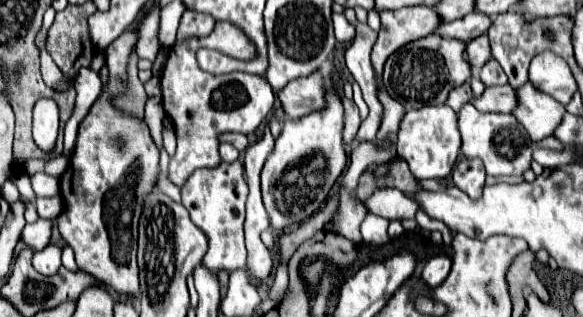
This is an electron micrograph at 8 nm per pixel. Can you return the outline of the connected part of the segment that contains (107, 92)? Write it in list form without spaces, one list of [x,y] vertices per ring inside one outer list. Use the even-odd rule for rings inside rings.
[[[136,27],[124,31],[116,41],[112,41],[106,49],[106,67],[108,67],[108,83],[102,89],[100,97],[90,107],[88,115],[82,119],[78,127],[76,145],[64,175],[60,177],[60,197],[64,203],[62,213],[58,215],[58,229],[62,239],[74,249],[78,267],[100,279],[100,283],[112,287],[120,295],[136,297],[138,295],[138,265],[136,265],[136,235],[138,235],[138,219],[144,207],[144,195],[150,195],[156,187],[160,167],[158,167],[158,147],[150,137],[150,129],[146,121],[130,111],[124,111],[114,105],[114,99],[128,91],[128,59],[132,47],[136,43]]]

